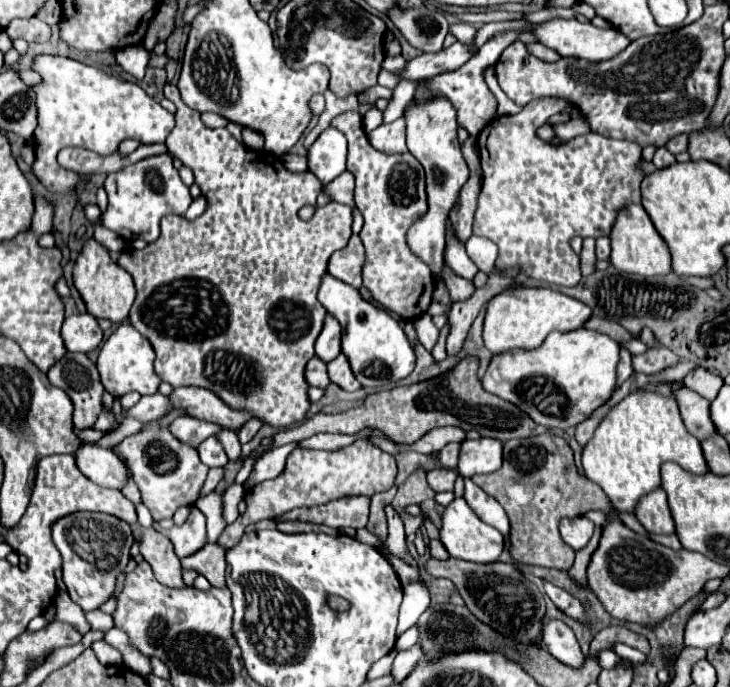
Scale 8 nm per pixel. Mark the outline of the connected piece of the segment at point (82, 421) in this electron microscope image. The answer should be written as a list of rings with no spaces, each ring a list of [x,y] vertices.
[[[68,352],[66,358],[48,372],[48,378],[74,400],[74,426],[78,430],[92,428],[100,414],[104,392],[96,364],[90,362],[86,354]]]

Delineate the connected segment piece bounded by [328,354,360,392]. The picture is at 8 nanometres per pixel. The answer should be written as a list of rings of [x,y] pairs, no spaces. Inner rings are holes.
[[[340,354],[338,358],[334,358],[334,362],[328,364],[328,376],[334,384],[338,384],[340,388],[344,388],[348,392],[354,392],[360,388],[360,384],[356,382],[354,372],[350,370],[350,364],[346,362],[344,354]]]

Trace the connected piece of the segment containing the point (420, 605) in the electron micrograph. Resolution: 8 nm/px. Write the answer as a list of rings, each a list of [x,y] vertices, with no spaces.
[[[422,578],[414,584],[404,586],[404,602],[400,606],[400,622],[396,630],[398,636],[418,622],[418,616],[426,610],[426,600],[430,600],[430,592]]]

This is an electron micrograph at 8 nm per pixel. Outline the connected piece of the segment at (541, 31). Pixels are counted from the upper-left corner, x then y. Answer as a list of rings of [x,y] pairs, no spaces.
[[[556,18],[556,20],[548,20],[544,24],[540,24],[534,34],[538,36],[538,40],[548,46],[548,48],[554,48],[560,56],[572,56],[572,58],[584,58],[584,60],[590,60],[590,62],[604,62],[604,60],[610,60],[614,56],[618,56],[628,44],[630,40],[620,34],[618,30],[614,28],[608,28],[608,30],[602,30],[602,28],[596,28],[592,26],[590,22],[582,24],[578,22],[576,18],[572,20],[562,20],[562,18]]]

